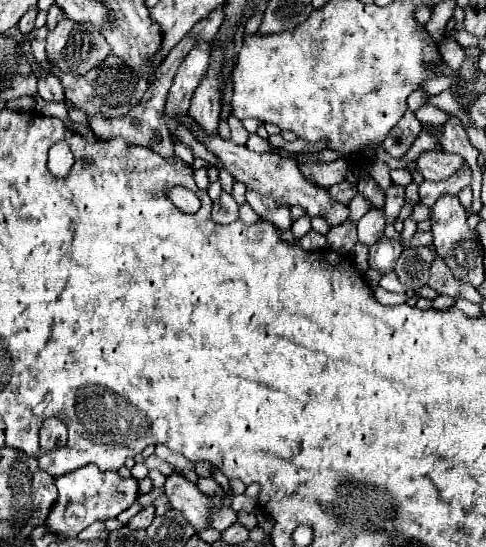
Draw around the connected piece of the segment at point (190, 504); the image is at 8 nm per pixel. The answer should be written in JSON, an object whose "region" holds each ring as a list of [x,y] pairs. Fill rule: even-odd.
{"region":[[[180,474],[168,476],[166,496],[170,500],[170,506],[182,512],[182,516],[186,516],[186,520],[190,520],[190,524],[196,526],[196,530],[208,528],[208,508],[210,506],[216,506],[216,508],[222,506],[218,496],[206,500],[206,494],[202,494],[196,488],[196,484],[192,484]]]}

